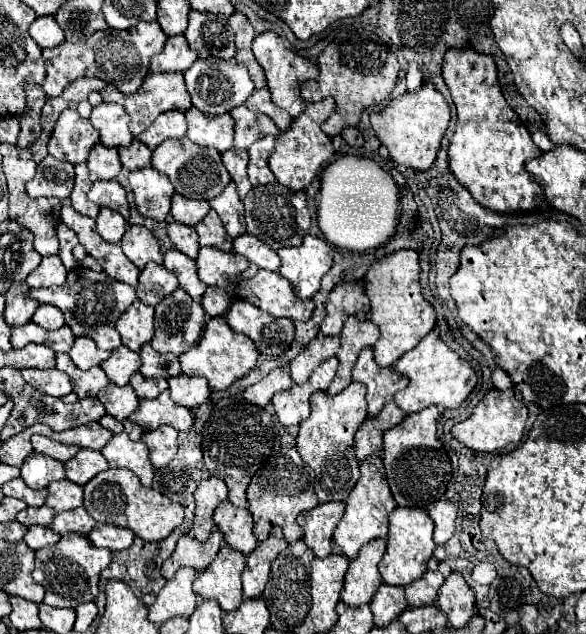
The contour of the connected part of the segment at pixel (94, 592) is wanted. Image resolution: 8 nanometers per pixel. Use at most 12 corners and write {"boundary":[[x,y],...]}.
{"boundary":[[64,534],[36,552],[44,604],[76,608],[98,596],[112,552]]}

